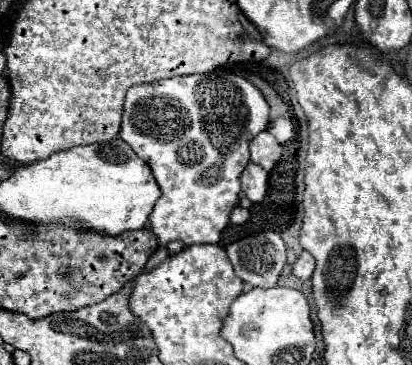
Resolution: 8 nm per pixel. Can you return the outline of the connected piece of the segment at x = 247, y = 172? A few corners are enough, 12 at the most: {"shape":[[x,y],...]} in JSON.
{"shape":[[252,162],[240,174],[250,202],[264,198],[268,172]]}

